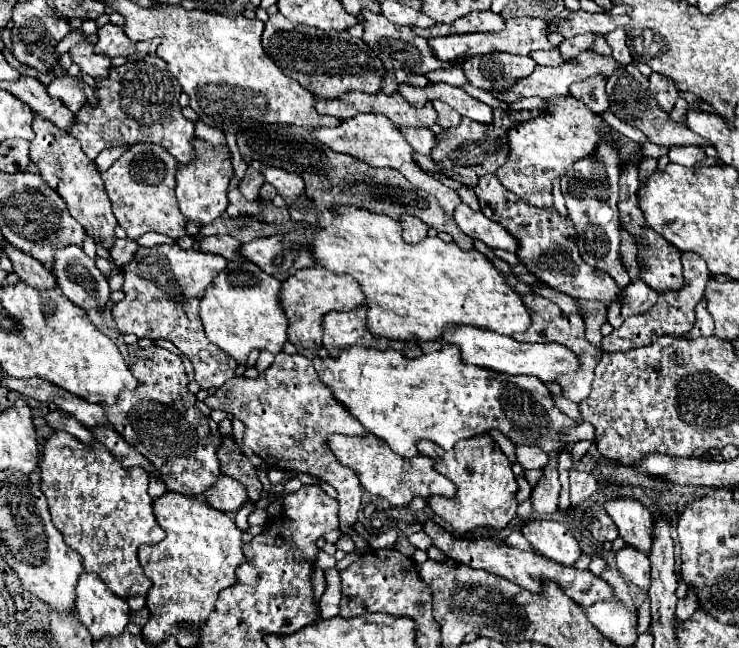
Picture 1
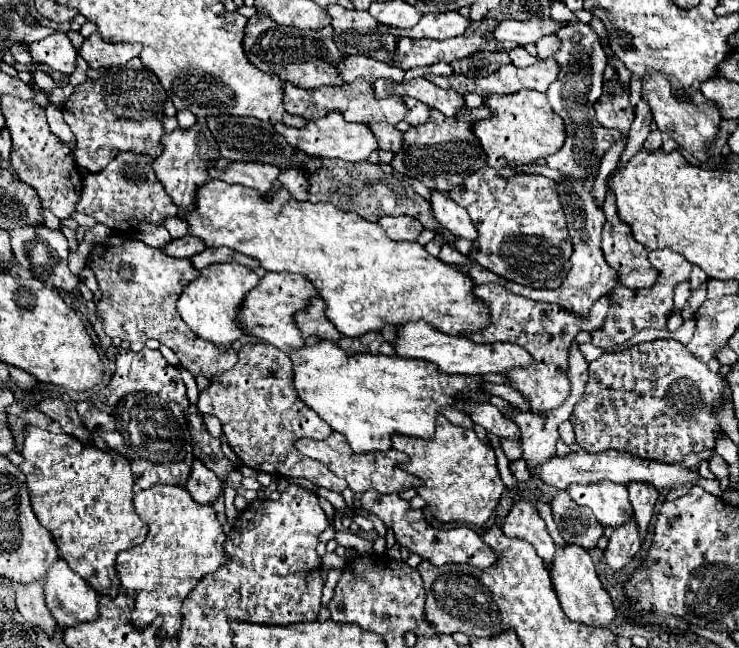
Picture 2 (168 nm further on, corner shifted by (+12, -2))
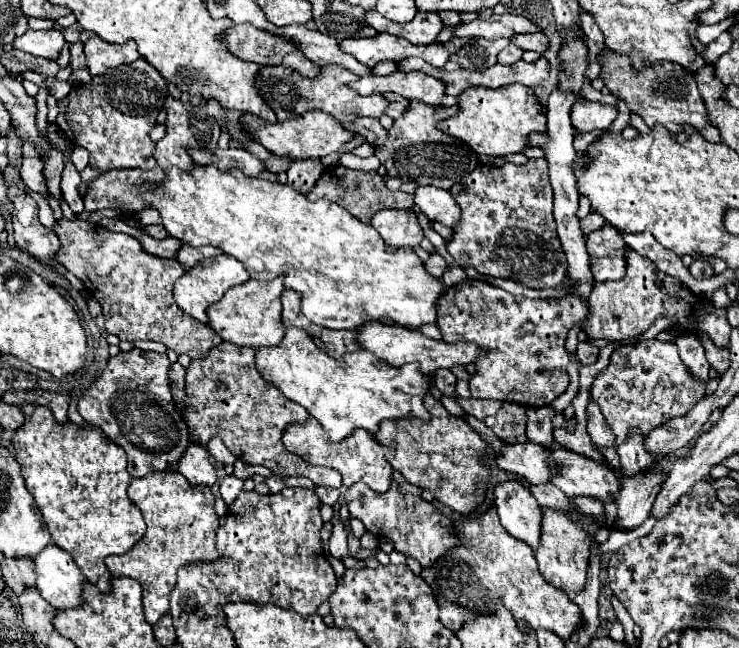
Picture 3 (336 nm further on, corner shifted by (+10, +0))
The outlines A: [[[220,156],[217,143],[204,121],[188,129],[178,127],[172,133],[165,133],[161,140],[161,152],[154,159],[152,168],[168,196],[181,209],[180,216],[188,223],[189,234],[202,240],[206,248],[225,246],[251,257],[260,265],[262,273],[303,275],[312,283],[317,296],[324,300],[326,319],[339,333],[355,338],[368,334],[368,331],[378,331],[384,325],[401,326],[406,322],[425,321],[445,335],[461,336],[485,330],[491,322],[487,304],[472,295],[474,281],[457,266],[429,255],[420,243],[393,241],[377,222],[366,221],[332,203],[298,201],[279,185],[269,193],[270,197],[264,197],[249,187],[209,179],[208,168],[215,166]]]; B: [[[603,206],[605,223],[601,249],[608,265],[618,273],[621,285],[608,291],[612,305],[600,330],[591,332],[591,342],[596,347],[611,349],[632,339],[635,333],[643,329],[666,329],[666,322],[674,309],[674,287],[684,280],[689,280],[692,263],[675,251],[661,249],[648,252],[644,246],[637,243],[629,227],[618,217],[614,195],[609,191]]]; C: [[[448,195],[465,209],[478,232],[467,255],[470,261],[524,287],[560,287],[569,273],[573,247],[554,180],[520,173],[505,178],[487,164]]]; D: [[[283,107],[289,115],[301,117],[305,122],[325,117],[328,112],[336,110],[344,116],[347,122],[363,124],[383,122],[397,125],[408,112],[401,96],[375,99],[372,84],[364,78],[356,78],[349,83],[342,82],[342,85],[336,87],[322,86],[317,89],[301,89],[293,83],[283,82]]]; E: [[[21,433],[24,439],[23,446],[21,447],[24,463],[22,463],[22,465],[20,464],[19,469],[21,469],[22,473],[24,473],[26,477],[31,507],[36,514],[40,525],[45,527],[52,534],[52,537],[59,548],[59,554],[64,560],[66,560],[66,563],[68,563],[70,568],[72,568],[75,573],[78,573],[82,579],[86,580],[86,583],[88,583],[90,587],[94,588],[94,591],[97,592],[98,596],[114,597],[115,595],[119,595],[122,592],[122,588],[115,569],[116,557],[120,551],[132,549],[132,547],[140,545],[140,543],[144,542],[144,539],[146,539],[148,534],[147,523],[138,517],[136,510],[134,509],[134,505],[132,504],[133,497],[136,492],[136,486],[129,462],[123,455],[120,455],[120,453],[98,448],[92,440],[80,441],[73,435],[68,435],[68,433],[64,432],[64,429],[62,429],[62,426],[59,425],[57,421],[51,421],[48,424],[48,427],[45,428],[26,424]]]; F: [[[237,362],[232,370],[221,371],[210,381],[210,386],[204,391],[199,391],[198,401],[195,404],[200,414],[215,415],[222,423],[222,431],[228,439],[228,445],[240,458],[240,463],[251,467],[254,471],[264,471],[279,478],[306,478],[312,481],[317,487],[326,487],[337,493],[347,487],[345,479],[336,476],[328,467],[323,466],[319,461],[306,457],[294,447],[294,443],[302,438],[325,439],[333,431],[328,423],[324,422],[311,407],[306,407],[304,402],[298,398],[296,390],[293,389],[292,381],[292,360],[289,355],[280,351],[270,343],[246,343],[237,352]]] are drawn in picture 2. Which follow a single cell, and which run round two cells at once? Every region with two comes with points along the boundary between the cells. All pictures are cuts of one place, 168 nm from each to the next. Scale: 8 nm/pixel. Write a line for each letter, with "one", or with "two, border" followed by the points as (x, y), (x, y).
A: two, border (209, 179), (195, 192), (194, 207), (191, 210), (181, 211)
B: two, border (649, 252), (647, 258), (657, 273), (653, 283), (642, 288), (632, 288), (621, 284)
C: one
D: one
E: one
F: one

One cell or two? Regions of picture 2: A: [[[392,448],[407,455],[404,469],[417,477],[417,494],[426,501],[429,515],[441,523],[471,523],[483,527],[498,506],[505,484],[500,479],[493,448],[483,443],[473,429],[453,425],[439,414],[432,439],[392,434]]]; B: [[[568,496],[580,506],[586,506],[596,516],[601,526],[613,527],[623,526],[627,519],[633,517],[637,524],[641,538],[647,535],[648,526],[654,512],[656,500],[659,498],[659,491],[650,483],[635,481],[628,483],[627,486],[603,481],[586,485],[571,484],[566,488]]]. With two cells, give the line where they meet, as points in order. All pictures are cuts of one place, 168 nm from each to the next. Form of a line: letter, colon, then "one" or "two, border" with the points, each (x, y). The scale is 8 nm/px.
A: one
B: two, border (627, 486), (626, 490), (632, 516)

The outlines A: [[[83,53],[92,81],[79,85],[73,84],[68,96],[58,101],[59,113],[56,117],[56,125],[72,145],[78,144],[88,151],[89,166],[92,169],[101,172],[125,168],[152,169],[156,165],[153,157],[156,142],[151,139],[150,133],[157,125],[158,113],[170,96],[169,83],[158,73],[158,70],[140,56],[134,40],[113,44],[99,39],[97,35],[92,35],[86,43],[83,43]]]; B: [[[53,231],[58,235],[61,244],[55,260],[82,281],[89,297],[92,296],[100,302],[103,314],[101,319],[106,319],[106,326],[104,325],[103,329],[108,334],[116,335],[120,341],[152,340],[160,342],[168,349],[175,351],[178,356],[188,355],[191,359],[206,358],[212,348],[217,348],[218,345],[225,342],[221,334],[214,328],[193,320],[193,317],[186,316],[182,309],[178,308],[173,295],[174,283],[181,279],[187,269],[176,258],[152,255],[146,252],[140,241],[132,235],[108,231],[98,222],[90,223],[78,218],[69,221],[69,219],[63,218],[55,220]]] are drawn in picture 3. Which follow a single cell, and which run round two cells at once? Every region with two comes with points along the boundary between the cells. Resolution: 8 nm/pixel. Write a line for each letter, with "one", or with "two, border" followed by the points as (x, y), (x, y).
A: two, border (140, 57), (128, 63), (108, 68), (102, 74), (92, 76)
B: one

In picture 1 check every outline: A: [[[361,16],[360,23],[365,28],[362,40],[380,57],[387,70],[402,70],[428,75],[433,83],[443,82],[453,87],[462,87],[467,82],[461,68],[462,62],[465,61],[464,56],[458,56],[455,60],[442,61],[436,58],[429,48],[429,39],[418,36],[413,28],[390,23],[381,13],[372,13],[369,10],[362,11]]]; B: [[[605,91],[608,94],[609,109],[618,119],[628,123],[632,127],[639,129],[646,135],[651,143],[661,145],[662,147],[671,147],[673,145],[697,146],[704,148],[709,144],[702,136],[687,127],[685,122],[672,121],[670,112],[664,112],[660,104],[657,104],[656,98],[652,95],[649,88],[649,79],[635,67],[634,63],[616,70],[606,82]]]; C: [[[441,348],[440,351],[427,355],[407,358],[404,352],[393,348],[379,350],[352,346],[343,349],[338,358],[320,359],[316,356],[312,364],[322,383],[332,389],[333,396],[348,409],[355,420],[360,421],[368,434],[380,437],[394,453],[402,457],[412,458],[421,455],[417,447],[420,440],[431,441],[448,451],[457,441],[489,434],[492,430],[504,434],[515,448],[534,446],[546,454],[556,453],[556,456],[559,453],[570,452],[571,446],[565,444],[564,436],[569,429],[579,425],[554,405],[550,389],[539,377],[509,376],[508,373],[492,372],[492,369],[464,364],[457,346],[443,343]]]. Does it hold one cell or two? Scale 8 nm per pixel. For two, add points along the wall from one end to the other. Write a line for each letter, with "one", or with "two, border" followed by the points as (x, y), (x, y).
A: two, border (460, 66), (437, 68), (427, 74)
B: one
C: one

